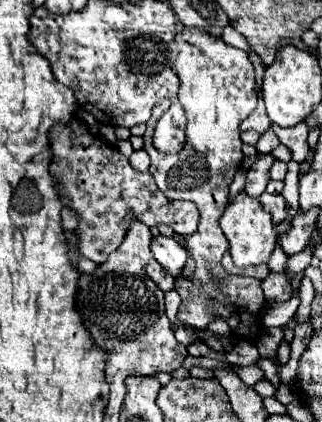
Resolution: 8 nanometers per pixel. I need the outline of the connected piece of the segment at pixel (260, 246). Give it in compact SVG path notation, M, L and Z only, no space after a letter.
M239 192L237 198L225 208L225 214L221 216L221 230L227 236L231 248L231 256L235 266L259 266L267 264L277 242L277 234L273 232L271 214L267 214L257 198L249 198L245 192Z

